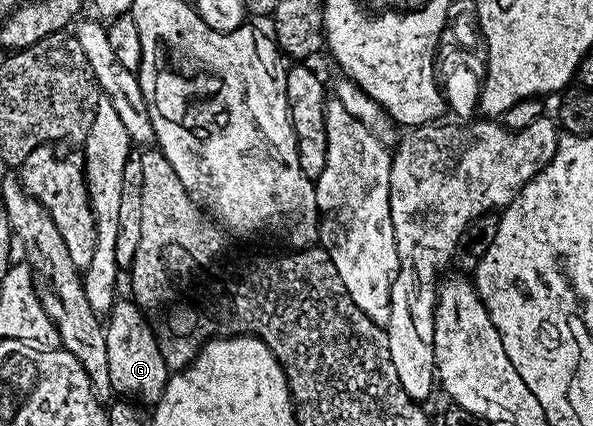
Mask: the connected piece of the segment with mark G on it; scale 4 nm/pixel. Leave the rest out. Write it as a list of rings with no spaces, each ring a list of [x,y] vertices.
[[[116,301],[108,313],[104,329],[113,391],[128,398],[141,400],[143,403],[159,403],[160,396],[170,379],[170,369],[166,366],[161,351],[158,350],[156,335],[153,334],[148,320],[135,301]]]

